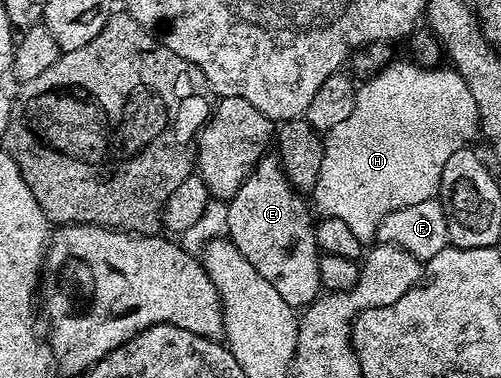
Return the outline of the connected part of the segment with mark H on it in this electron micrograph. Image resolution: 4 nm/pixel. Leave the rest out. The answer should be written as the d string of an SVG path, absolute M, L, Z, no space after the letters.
M392 59L384 64L370 78L364 79L367 80L364 84L360 83L358 85L353 114L349 114L349 118L345 118L345 122L339 123L338 126L333 126L323 136L321 174L317 178L313 189L313 197L315 196L315 204L313 200L314 211L320 217L332 216L333 218L341 218L341 222L345 222L349 226L349 230L353 230L353 234L357 234L357 238L364 242L371 242L376 239L379 223L389 214L393 214L393 210L401 210L405 206L413 206L417 202L436 199L439 194L441 170L445 170L445 162L449 162L449 158L453 158L453 154L457 154L457 150L468 147L472 143L471 139L474 138L475 132L477 136L477 133L480 131L477 102L473 98L469 86L465 86L465 82L460 78L458 72L447 66L420 66L410 59L408 59L409 61L394 60Z

